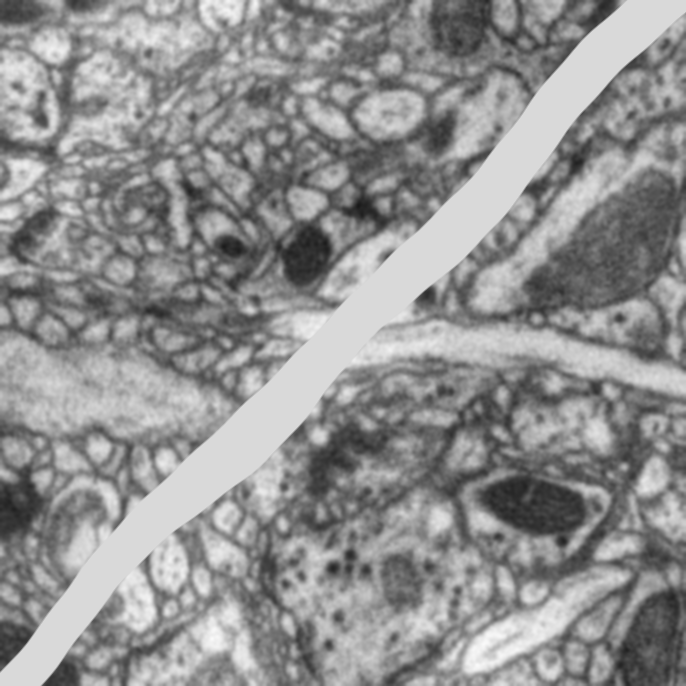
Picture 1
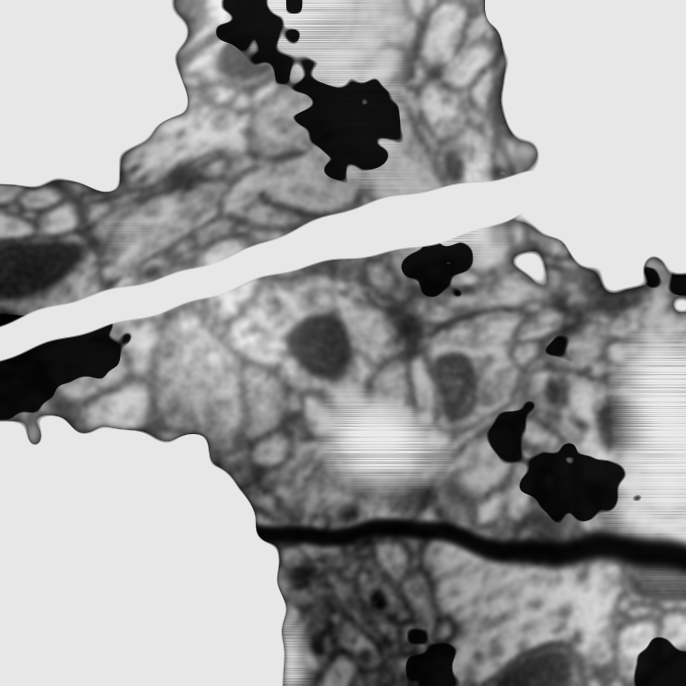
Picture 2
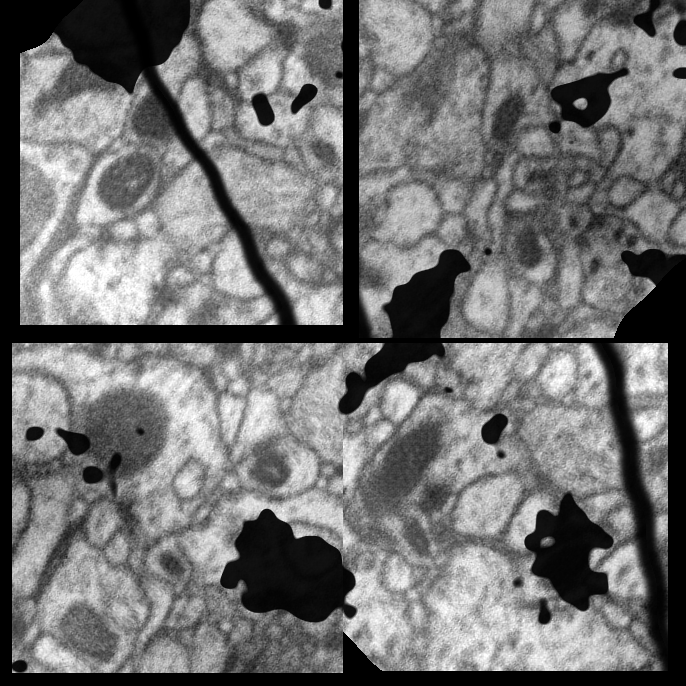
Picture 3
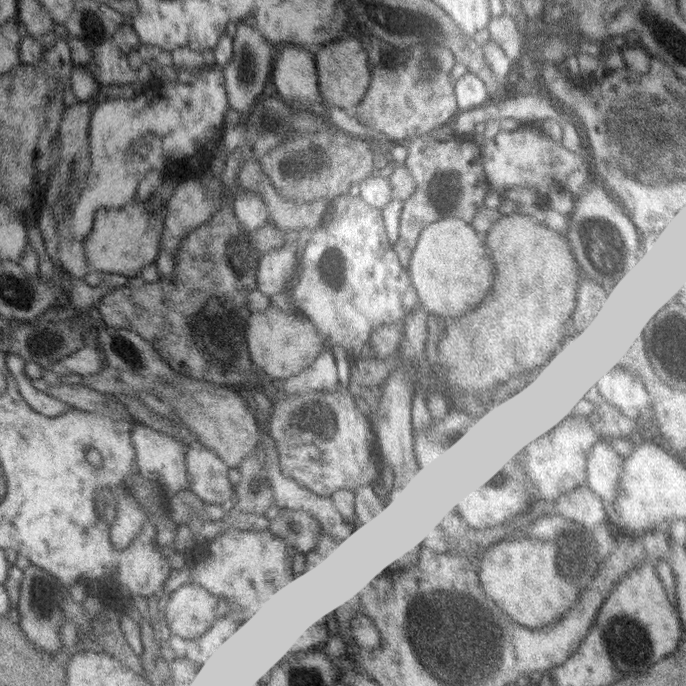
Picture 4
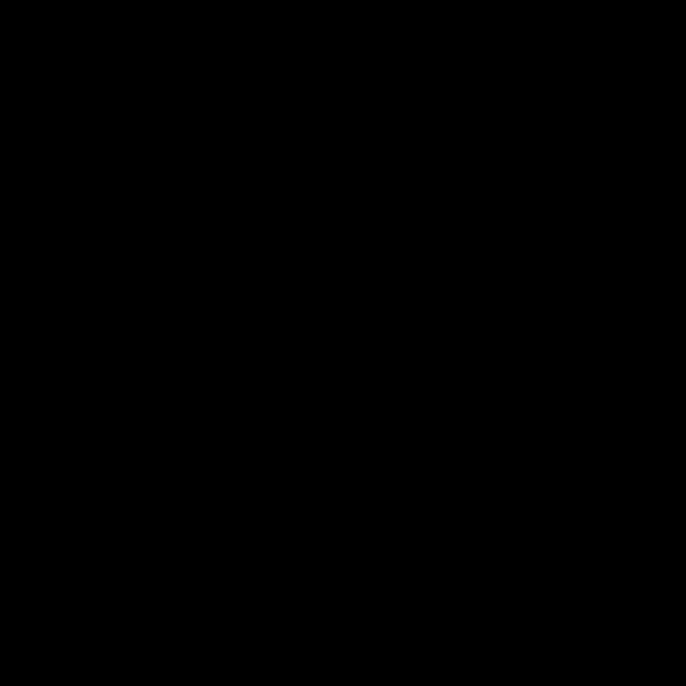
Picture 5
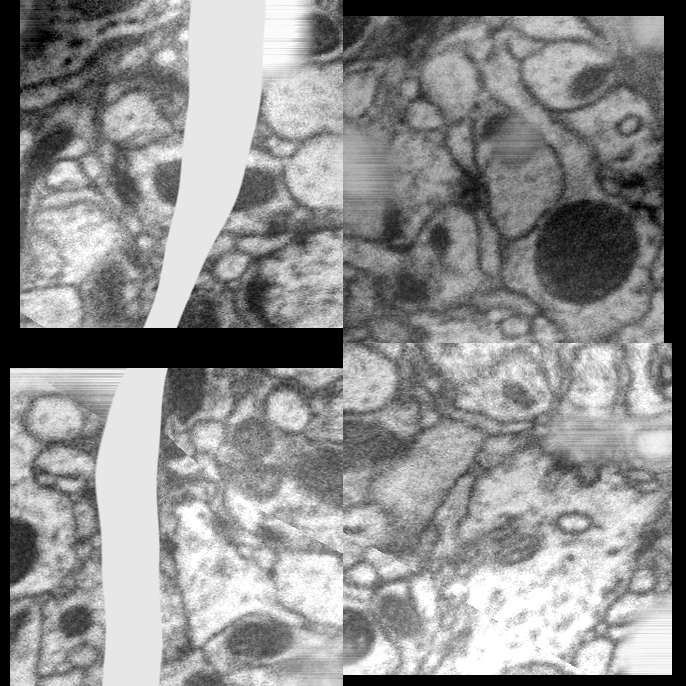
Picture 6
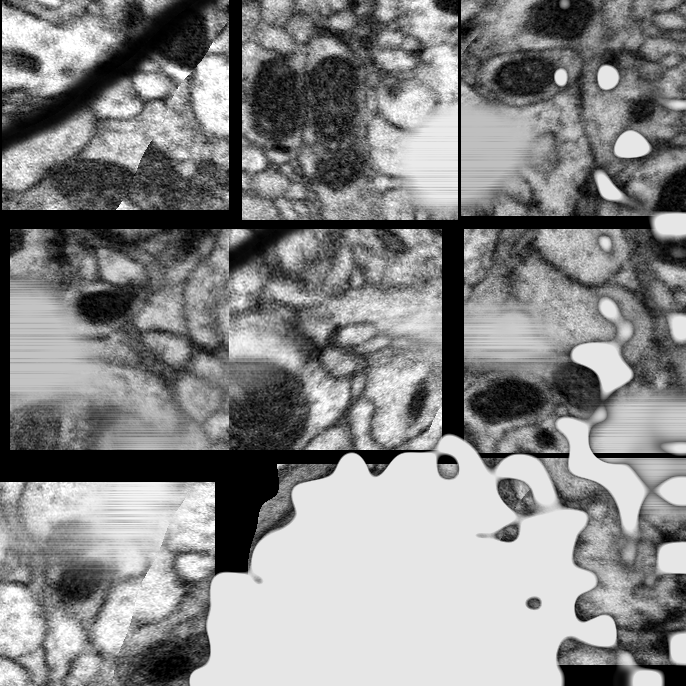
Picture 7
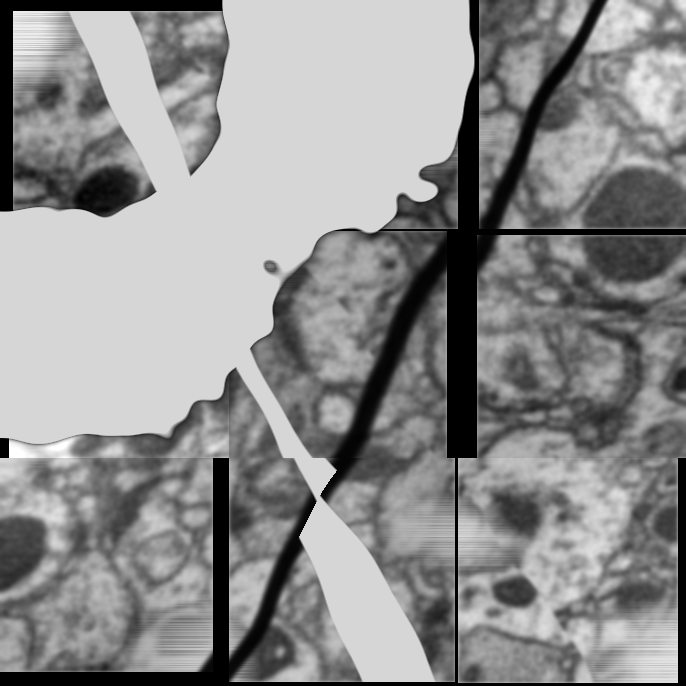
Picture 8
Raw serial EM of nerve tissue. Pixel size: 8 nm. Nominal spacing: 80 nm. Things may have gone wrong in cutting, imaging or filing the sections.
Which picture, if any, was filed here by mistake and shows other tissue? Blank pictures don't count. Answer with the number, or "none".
1

